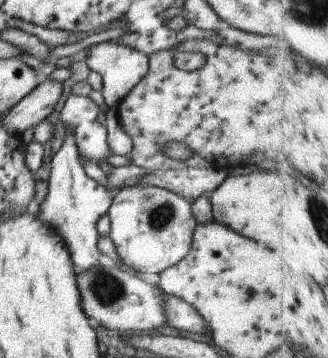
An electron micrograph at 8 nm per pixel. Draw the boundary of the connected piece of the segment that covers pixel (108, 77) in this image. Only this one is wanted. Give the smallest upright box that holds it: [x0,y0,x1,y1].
[84,39,147,108]

